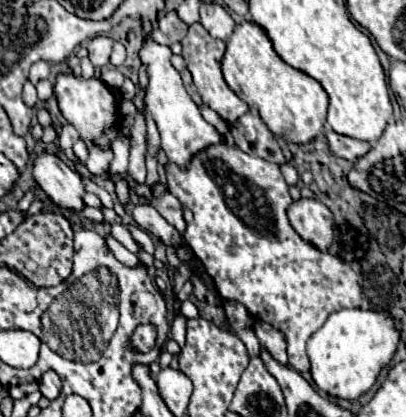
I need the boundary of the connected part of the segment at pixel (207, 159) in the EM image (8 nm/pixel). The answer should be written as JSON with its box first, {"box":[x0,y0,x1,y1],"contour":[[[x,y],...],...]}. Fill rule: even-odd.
{"box":[165,142,363,374],"contour":[[[219,142],[193,154],[185,168],[167,162],[165,176],[169,192],[181,202],[183,208],[193,212],[193,222],[187,226],[183,238],[209,270],[219,294],[225,300],[241,302],[253,318],[279,328],[287,338],[289,366],[301,374],[307,374],[309,358],[305,354],[305,344],[309,336],[323,326],[329,314],[343,308],[359,308],[363,292],[355,272],[347,268],[345,262],[301,240],[289,224],[287,208],[293,200],[279,166],[265,162],[263,158],[249,156],[237,150],[237,146]]]}

